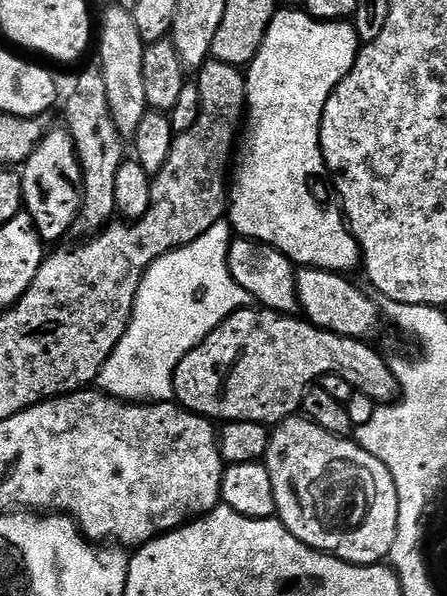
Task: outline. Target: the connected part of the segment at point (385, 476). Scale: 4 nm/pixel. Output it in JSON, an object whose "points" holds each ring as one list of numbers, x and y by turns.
{"points":[[292,416,286,418,284,422,278,423,271,430,271,443,267,449,265,465,269,472,269,480,273,480,276,515,283,523,283,527,293,536,297,536,297,540,313,547,314,550,322,550,324,554,332,554,334,558,340,558,342,562,352,562,355,566,374,566,382,563,390,555,393,540,397,540,397,508,399,507,397,484,393,484,393,476,389,472,389,468,385,468,385,464,381,464,381,460,377,460,377,456,369,456,369,452,361,449,358,442,347,436,325,432,325,428,321,428,306,416]]}

